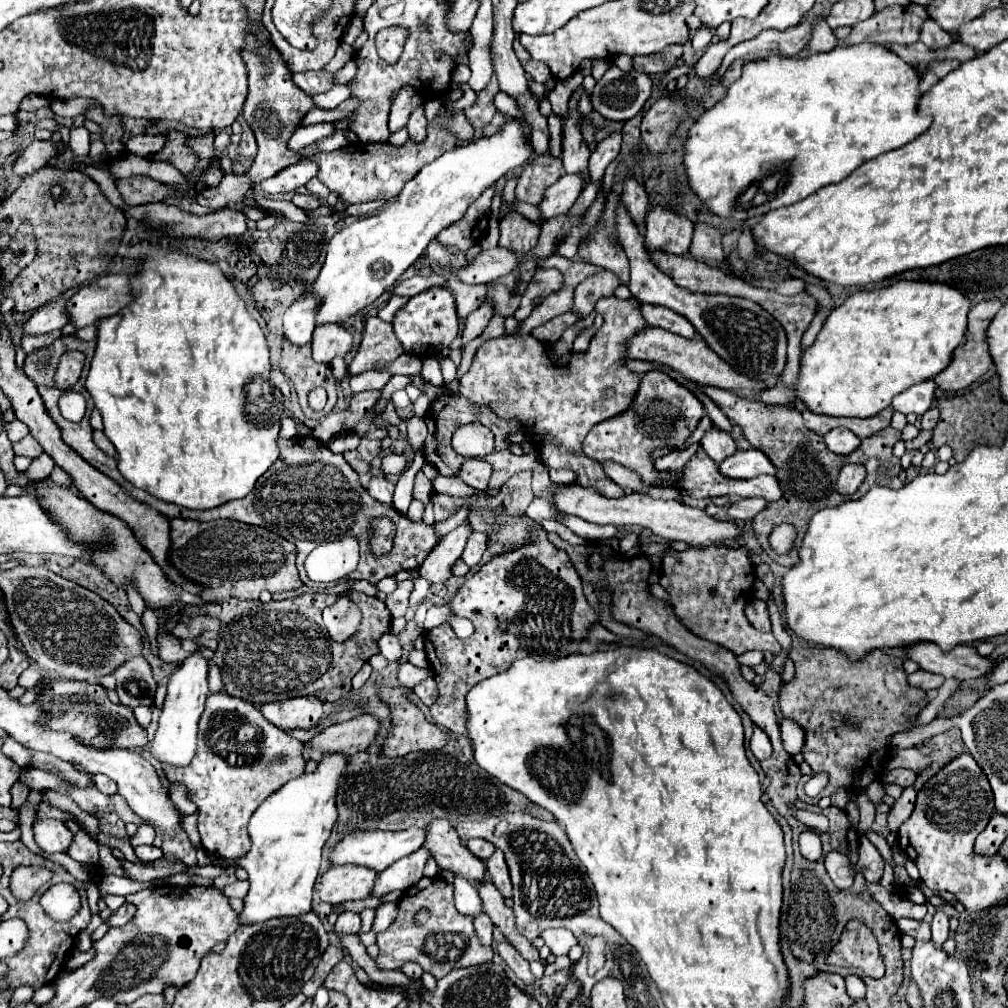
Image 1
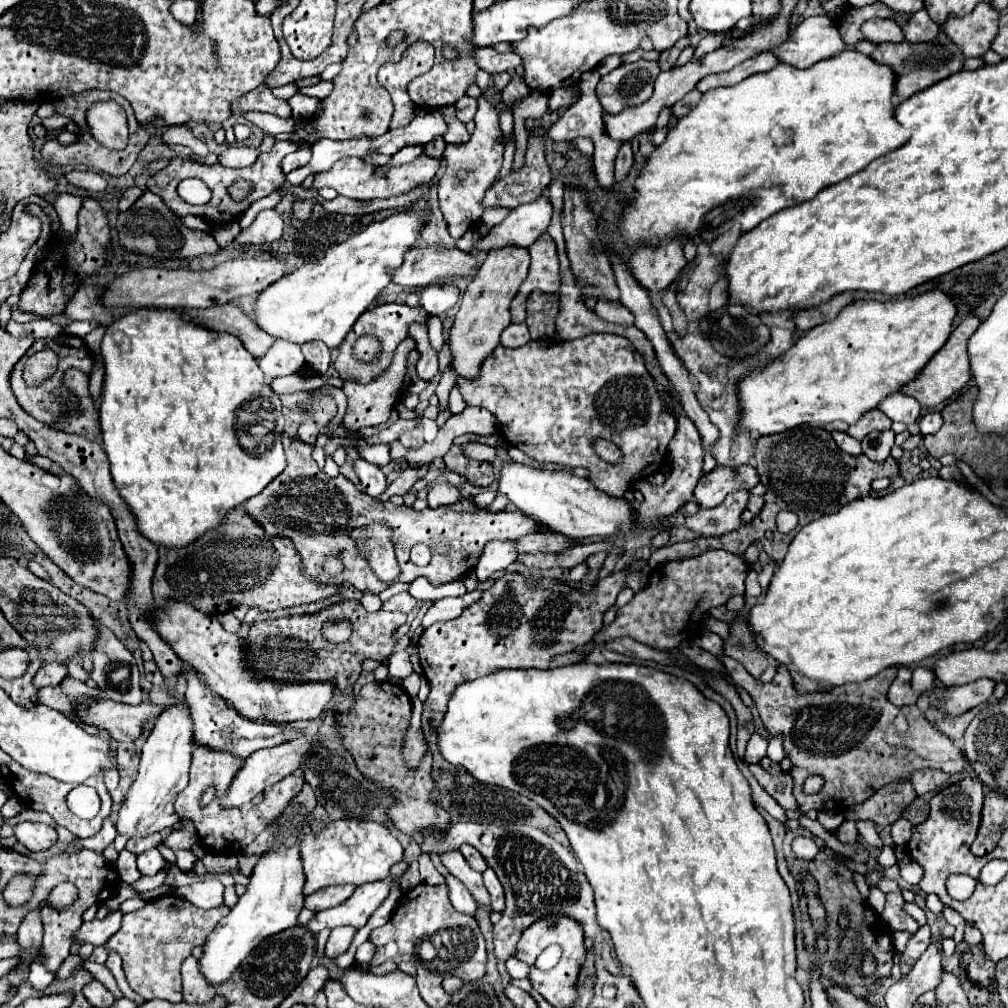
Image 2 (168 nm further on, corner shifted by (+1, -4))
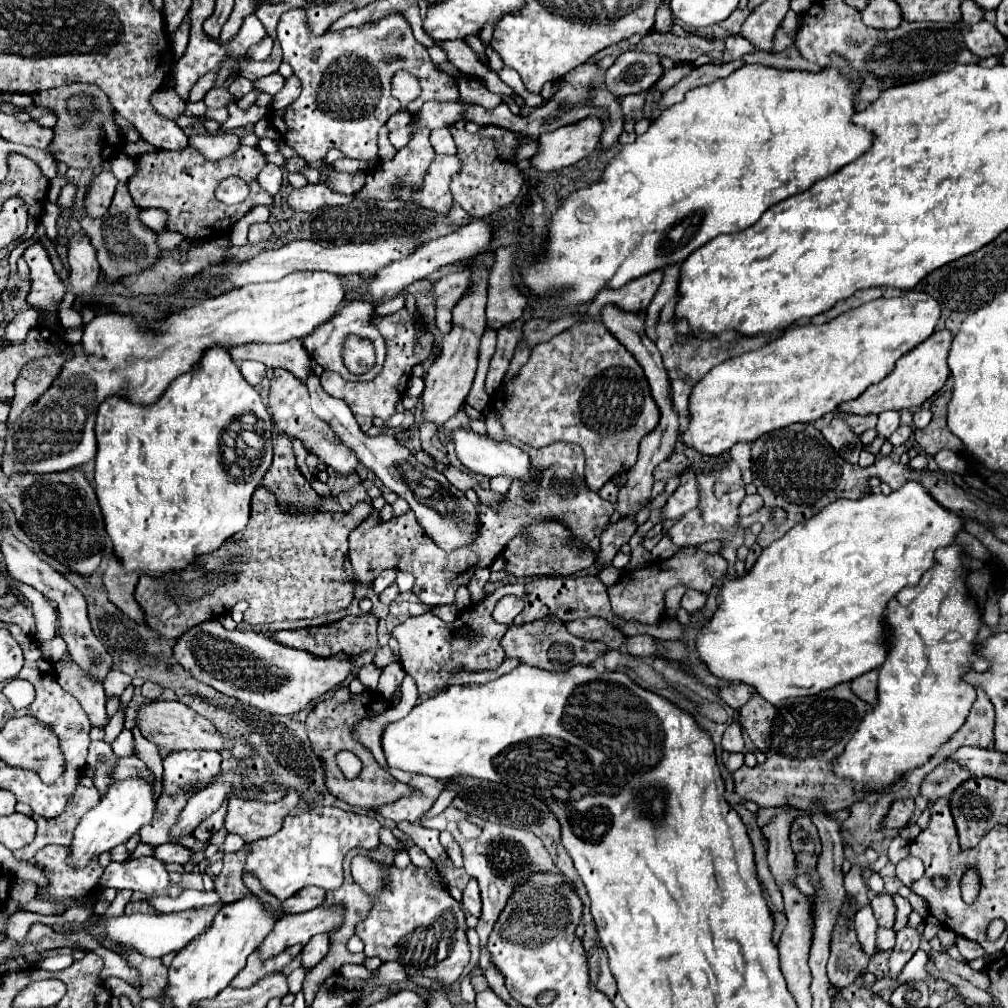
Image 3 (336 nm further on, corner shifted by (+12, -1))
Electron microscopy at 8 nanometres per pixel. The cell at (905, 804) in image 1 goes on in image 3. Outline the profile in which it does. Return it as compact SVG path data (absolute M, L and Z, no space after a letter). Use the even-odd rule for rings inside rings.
M943 762L937 766L921 784L921 794L927 796L929 806L935 804L935 800L949 796L951 790L955 790L961 782L965 782L971 774L959 766L957 762Z

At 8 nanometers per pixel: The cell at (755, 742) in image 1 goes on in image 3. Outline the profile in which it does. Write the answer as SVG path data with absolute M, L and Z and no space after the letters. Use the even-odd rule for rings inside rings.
M723 752L721 758L723 758L723 764L727 766L729 772L735 772L743 766L743 754L741 752Z

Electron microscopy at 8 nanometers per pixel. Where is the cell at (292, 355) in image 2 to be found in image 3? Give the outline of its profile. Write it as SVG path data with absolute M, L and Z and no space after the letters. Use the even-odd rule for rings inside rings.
M245 360L245 362L241 362L241 374L243 374L243 378L251 384L251 386L257 386L263 378L265 378L265 366L263 366L263 362L255 362L255 360Z

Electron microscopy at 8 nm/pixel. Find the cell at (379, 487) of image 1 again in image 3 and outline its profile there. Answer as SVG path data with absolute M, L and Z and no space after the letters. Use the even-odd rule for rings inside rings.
M275 370L269 384L271 384L271 390L269 390L269 412L273 416L273 422L275 422L277 430L281 434L299 438L303 442L303 448L309 454L313 454L319 462L331 466L333 470L339 470L343 474L349 474L351 470L355 470L355 466L357 466L359 460L353 454L353 450L349 450L347 446L343 446L343 442L329 428L329 424L323 422L319 416L313 414L313 410L309 406L307 386L301 384L297 378L293 378L293 374L287 374L287 370Z

